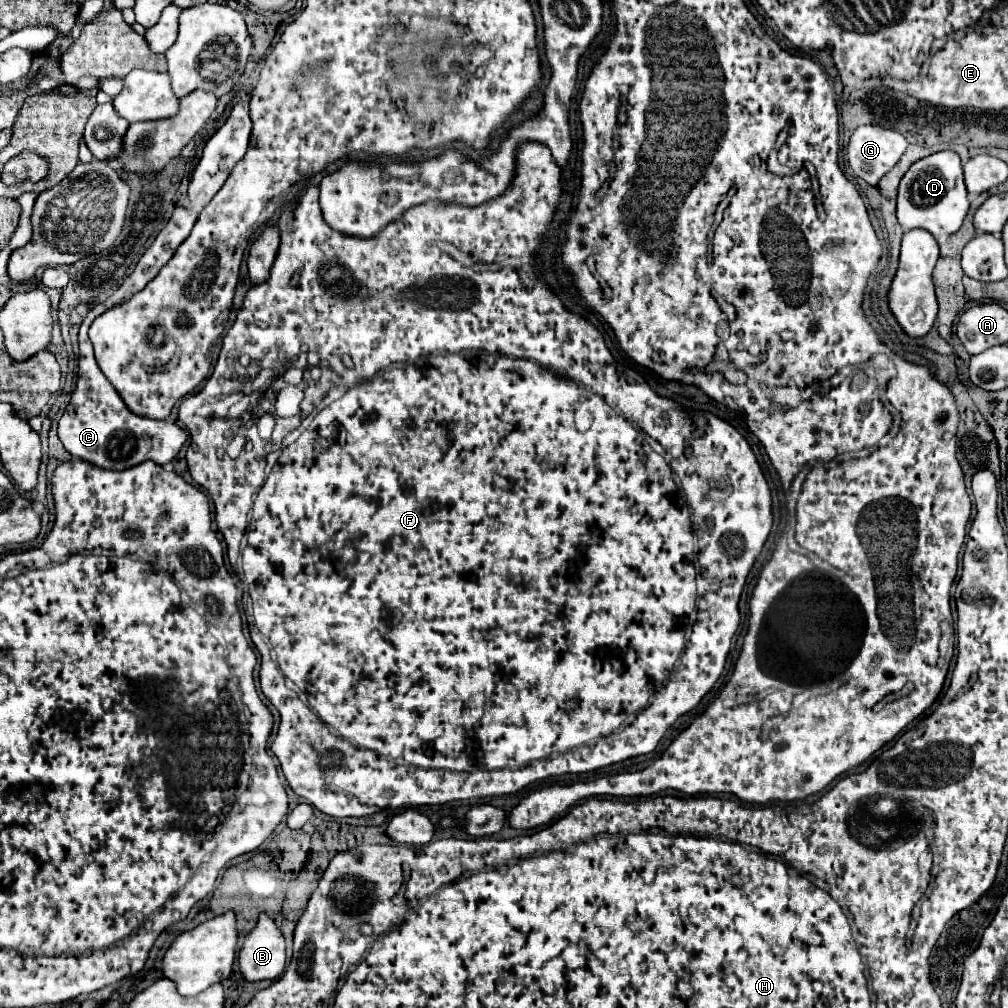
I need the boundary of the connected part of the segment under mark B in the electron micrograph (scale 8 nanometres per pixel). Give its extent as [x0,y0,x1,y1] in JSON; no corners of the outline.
[238,914,286,980]

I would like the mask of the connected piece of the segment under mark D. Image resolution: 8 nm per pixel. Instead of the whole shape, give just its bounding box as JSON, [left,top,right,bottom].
[898,150,970,238]

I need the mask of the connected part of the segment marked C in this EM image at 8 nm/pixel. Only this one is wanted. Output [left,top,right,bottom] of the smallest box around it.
[58,340,186,470]

